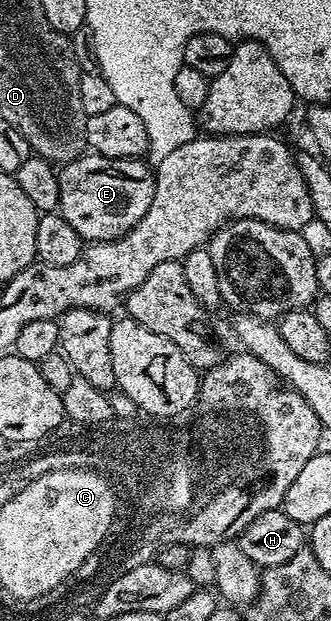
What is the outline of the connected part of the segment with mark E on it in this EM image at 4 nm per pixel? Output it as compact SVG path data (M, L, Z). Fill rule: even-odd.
M91 151L86 155L64 164L58 170L59 175L59 208L58 212L65 219L65 223L69 223L69 227L73 227L73 231L77 231L77 235L81 235L84 242L94 243L97 241L118 241L120 237L124 237L132 227L145 215L145 211L149 211L149 203L153 203L153 191L155 190L155 170L146 160L130 157L129 159L109 159L102 157L101 154Z

